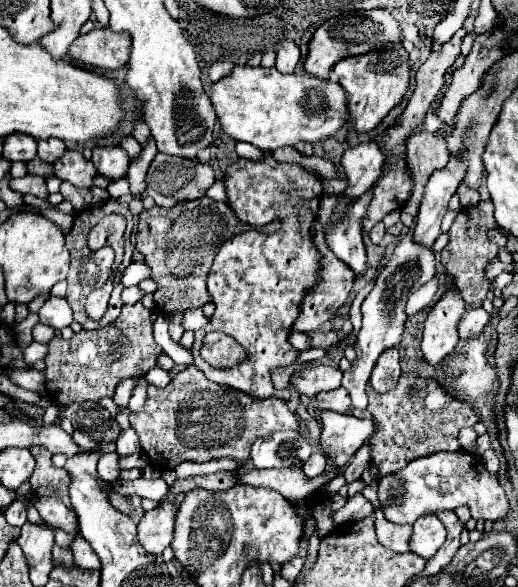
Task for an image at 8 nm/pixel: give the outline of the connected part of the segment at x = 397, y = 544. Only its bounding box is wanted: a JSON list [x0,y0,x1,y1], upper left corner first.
[375,510,411,552]

